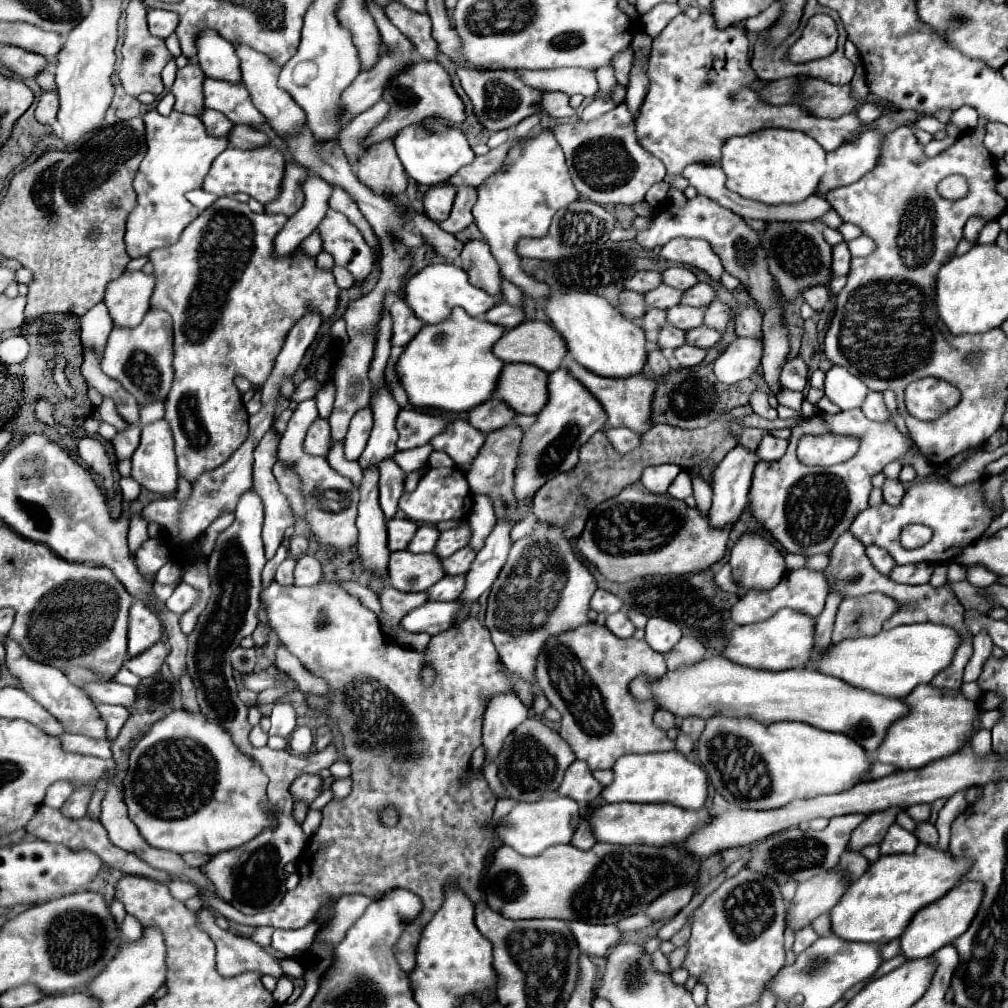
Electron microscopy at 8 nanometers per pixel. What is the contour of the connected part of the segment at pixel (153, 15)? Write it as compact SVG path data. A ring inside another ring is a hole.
M147 10L147 24L149 32L157 38L167 38L169 34L175 32L175 26L179 24L177 16L167 12L167 10Z

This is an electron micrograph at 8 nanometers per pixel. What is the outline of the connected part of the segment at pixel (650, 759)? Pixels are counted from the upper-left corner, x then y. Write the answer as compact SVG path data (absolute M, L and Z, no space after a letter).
M677 750L623 756L619 758L619 762L615 762L613 772L613 784L609 784L601 794L605 802L671 802L687 810L705 806L707 774L701 766L697 766Z

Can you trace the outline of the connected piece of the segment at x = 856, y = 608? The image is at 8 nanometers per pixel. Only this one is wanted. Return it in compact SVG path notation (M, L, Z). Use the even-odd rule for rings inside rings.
M867 594L867 598L849 598L843 600L837 612L837 620L833 630L833 642L841 642L847 638L875 636L881 632L881 624L897 610L895 600L883 594Z

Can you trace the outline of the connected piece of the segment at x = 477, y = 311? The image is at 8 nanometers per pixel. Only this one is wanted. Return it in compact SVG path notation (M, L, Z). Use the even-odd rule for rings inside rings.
M433 264L423 268L419 274L415 274L405 288L405 300L415 310L415 314L427 322L427 324L439 324L445 322L451 316L451 310L461 306L471 316L483 316L493 306L497 306L503 300L503 294L489 296L487 292L475 288L469 284L469 276L455 264Z

